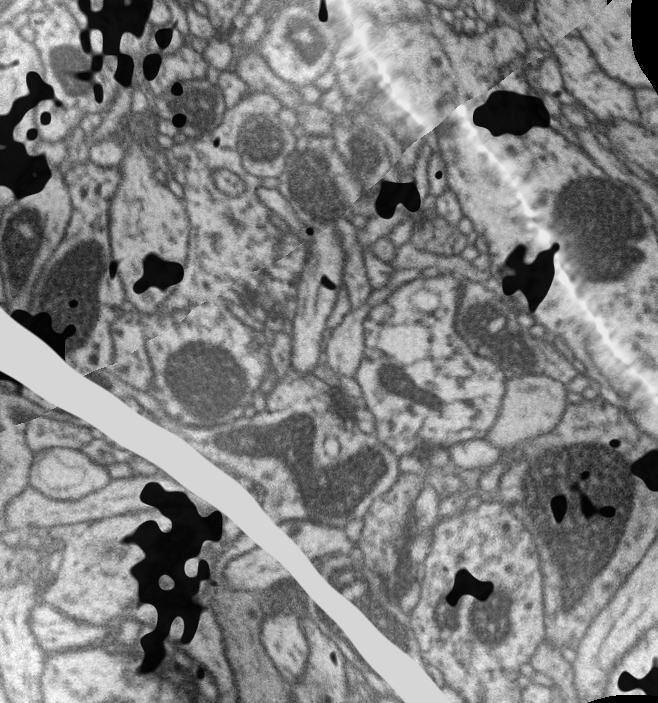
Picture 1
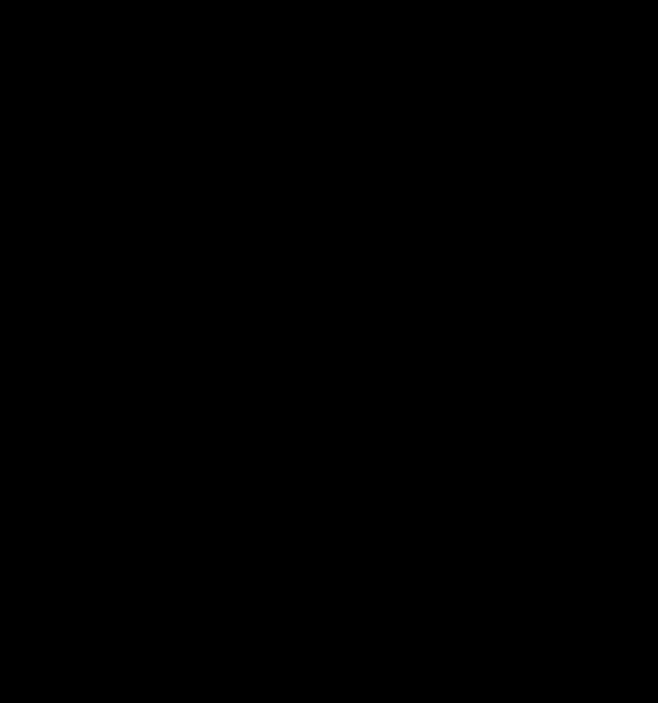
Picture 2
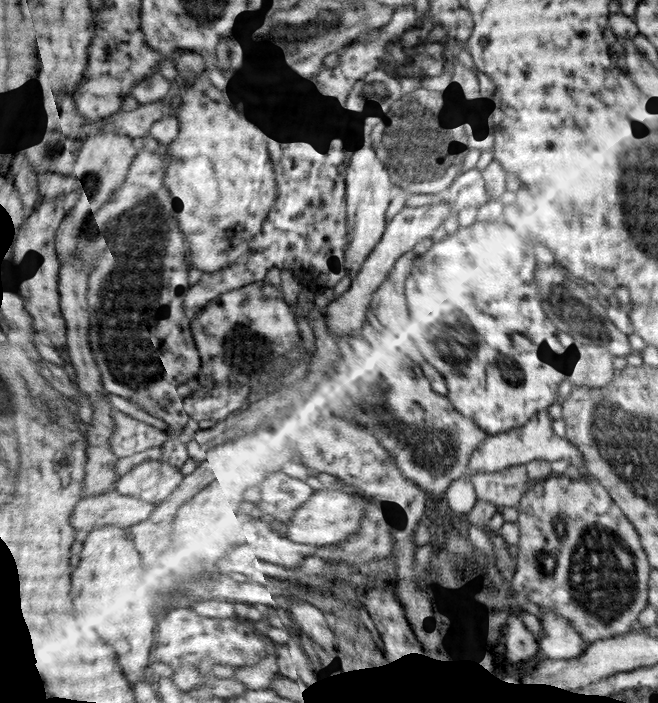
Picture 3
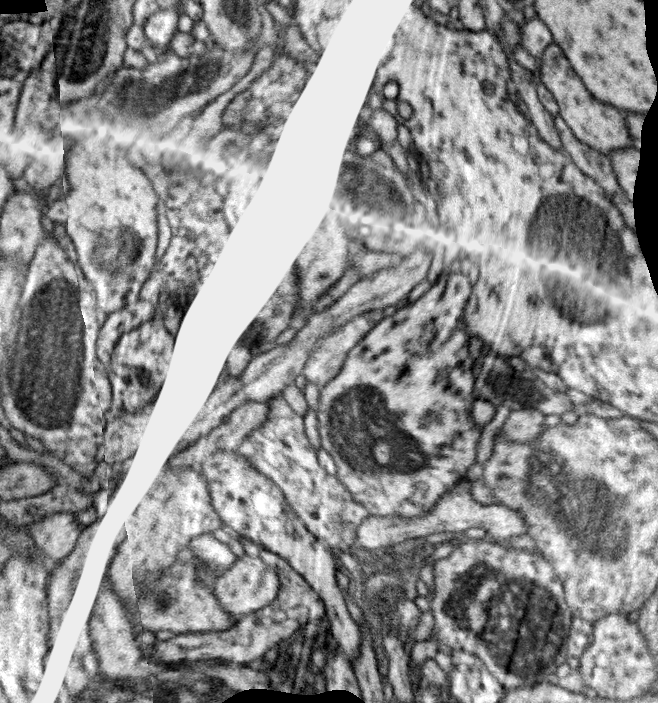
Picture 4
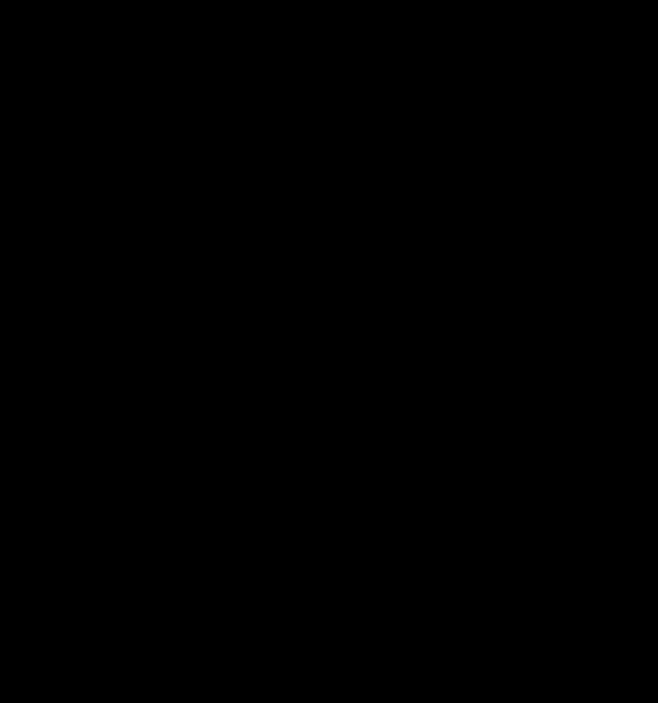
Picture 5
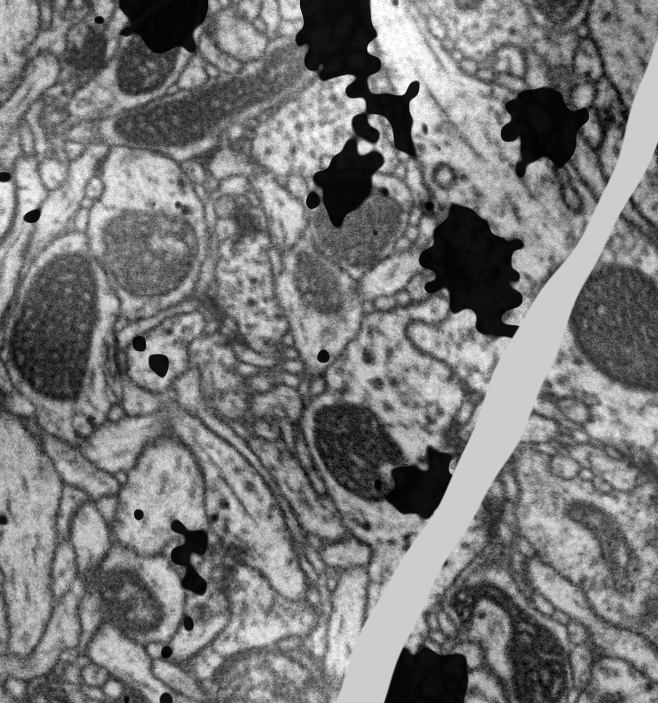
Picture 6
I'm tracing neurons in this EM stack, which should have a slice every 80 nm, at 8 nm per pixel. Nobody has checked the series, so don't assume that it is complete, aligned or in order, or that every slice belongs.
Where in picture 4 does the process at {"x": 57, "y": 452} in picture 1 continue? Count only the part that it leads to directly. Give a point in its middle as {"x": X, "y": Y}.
{"x": 60, "y": 534}

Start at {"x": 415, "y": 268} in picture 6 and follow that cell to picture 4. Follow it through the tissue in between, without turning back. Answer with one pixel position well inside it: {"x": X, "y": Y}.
{"x": 124, "y": 438}

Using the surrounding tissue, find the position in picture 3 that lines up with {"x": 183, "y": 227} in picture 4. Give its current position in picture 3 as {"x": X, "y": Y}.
{"x": 299, "y": 184}

